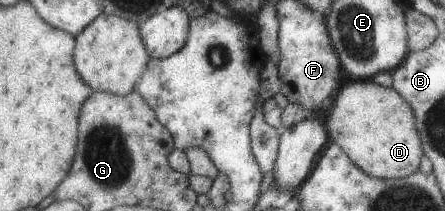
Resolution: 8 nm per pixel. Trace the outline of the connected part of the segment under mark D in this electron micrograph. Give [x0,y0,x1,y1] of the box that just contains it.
[327,81,423,179]

